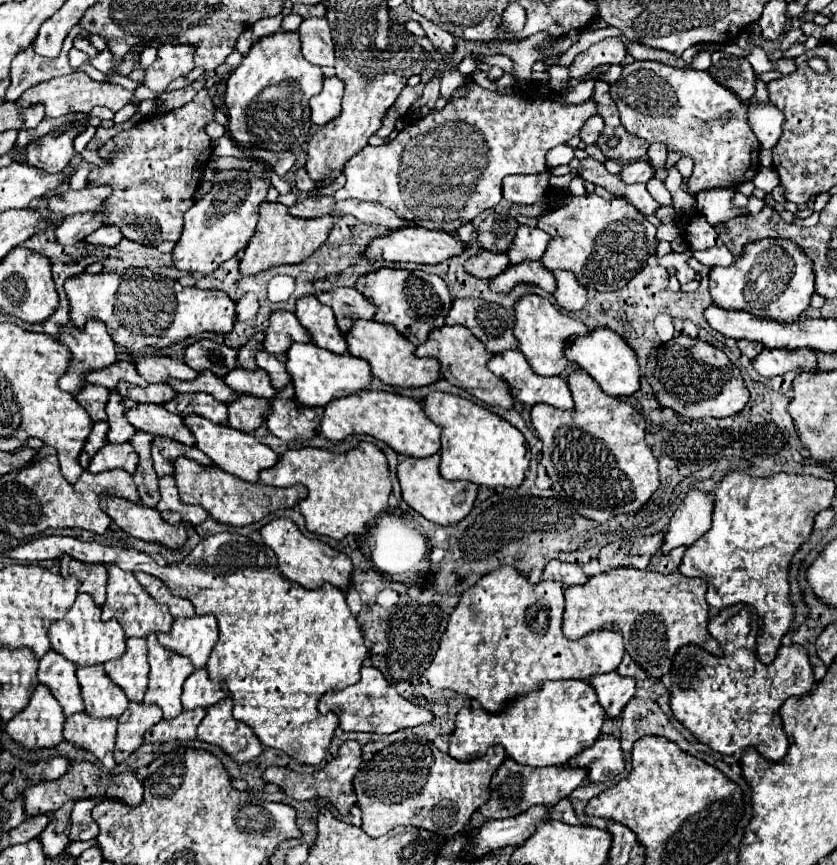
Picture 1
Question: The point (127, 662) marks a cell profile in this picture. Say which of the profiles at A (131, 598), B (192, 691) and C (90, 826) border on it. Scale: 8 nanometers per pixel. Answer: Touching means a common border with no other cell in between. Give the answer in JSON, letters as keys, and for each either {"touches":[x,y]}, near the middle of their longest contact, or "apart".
{"A":{"touches":[136,636]},"B":"apart","C":"apart"}

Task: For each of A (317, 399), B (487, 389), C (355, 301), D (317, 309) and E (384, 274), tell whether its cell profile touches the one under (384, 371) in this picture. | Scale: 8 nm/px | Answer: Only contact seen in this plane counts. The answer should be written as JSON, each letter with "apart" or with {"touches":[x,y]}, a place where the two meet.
{"A":{"touches":[362,358]},"B":{"touches":[429,357]},"C":{"touches":[356,320]},"D":{"touches":[345,343]},"E":{"touches":[395,330]}}

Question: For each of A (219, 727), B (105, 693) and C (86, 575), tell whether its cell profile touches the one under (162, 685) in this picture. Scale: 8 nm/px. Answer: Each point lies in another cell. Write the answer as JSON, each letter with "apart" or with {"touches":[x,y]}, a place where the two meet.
{"A":"apart","B":"apart","C":"apart"}

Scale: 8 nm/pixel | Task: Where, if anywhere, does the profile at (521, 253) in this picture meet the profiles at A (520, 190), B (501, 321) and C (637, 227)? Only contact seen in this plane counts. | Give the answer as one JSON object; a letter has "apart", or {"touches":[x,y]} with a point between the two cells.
{"A":"apart","B":"apart","C":{"touches":[548,242]}}

